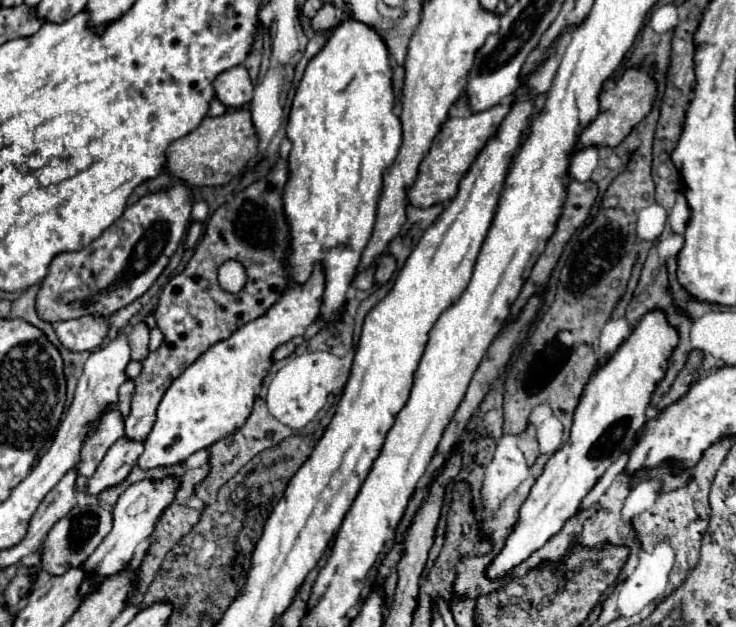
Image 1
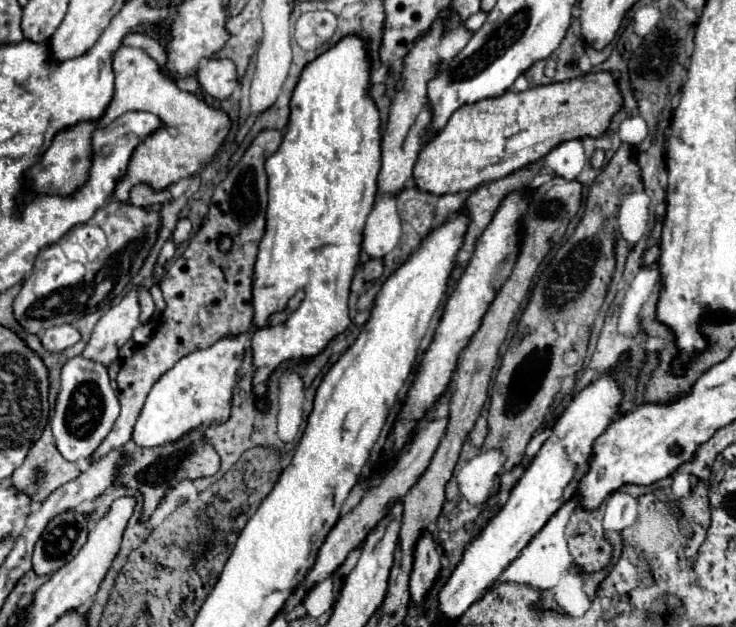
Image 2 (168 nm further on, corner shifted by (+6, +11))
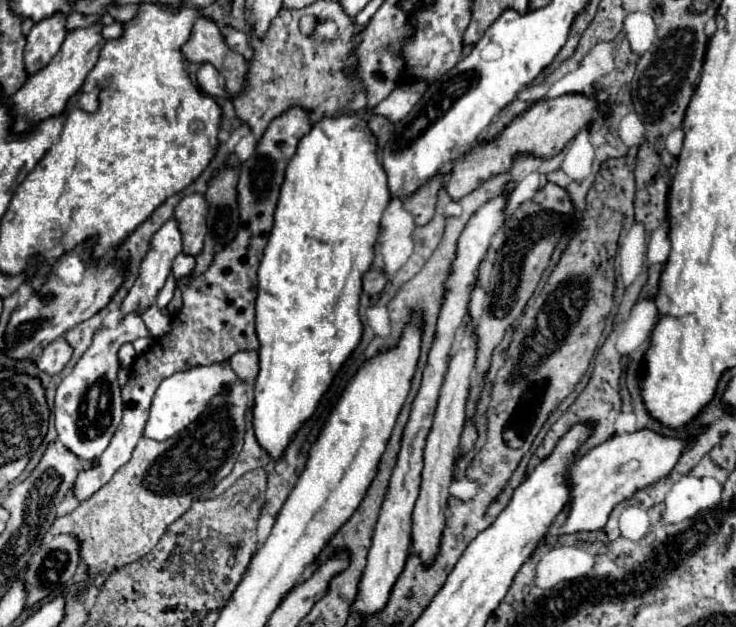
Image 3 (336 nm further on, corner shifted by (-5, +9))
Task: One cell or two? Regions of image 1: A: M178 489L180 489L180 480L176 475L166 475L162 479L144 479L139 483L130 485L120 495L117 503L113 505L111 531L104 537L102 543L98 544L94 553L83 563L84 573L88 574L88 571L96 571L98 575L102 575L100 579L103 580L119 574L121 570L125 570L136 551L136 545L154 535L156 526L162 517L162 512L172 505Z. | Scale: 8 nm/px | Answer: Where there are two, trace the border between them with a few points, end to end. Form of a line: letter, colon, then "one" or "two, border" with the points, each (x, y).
A: one

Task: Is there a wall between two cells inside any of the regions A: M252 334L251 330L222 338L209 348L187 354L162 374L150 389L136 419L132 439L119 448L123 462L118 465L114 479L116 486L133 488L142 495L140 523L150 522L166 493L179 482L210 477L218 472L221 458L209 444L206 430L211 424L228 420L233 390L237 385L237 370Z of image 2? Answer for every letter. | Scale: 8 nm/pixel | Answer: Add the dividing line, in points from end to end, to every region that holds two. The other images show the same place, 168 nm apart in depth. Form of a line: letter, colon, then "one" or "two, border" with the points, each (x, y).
A: two, border (206, 426), (203, 424), (194, 427), (174, 441), (151, 447), (137, 445), (132, 439)

